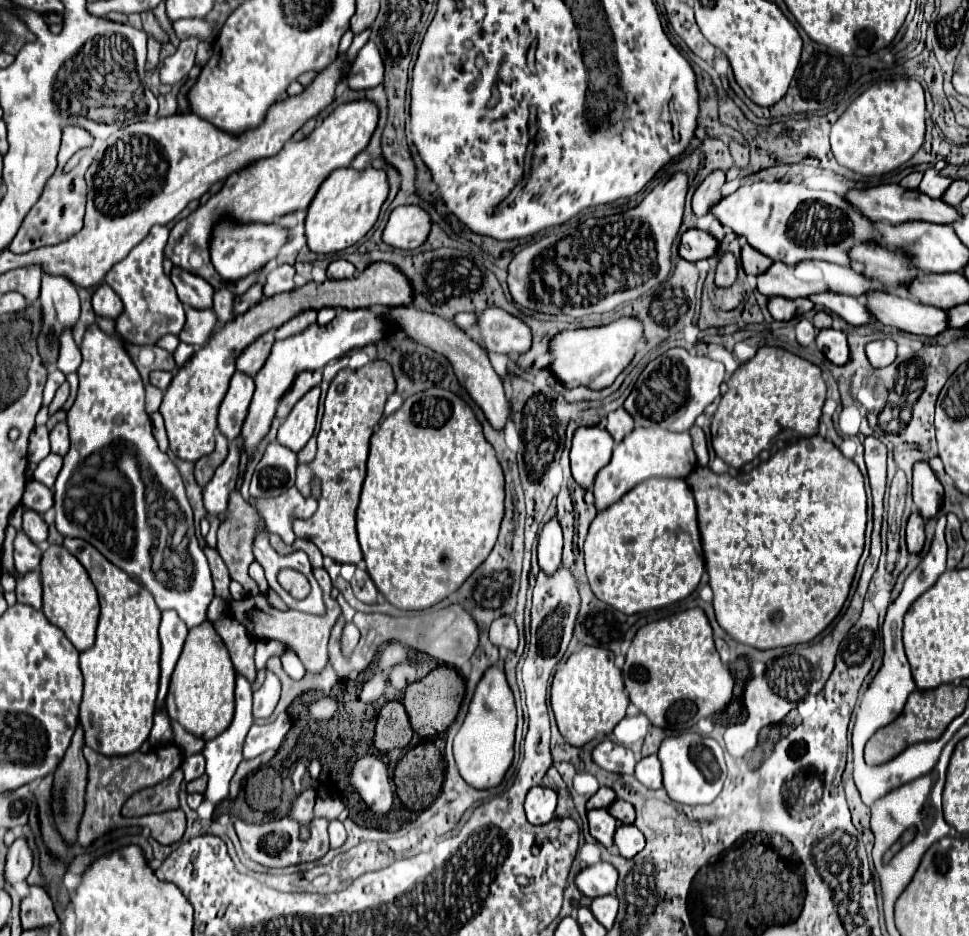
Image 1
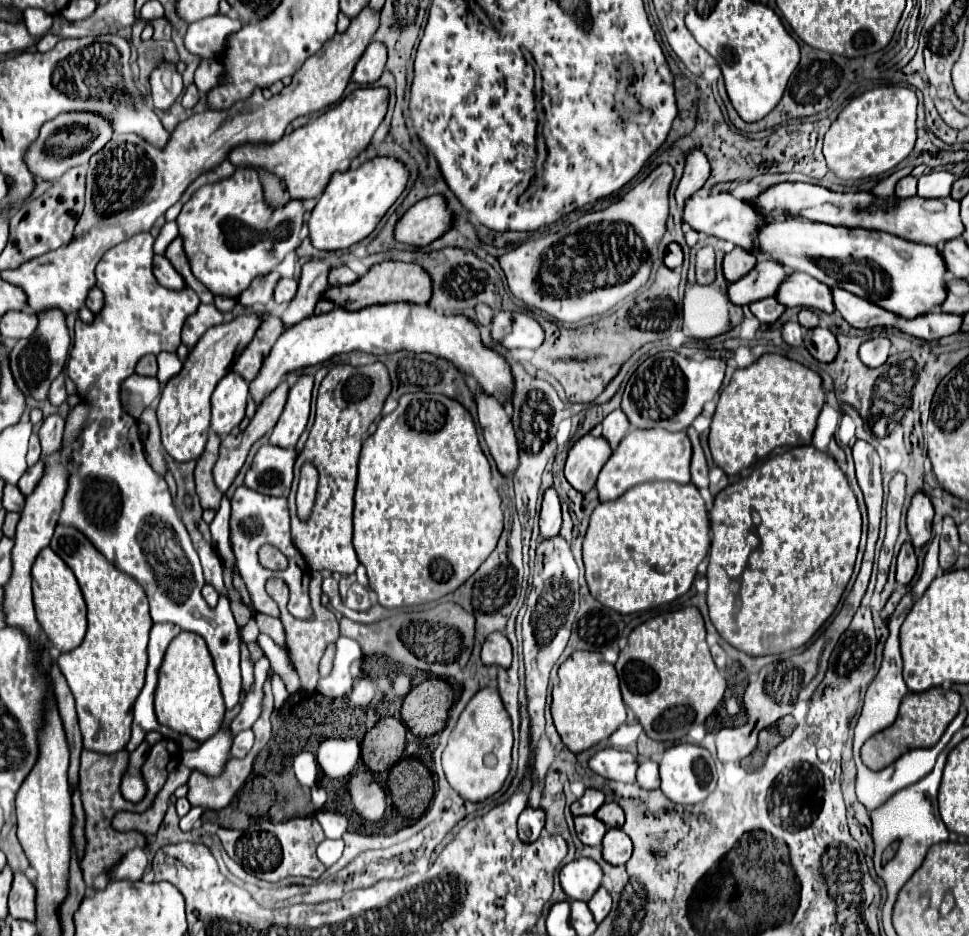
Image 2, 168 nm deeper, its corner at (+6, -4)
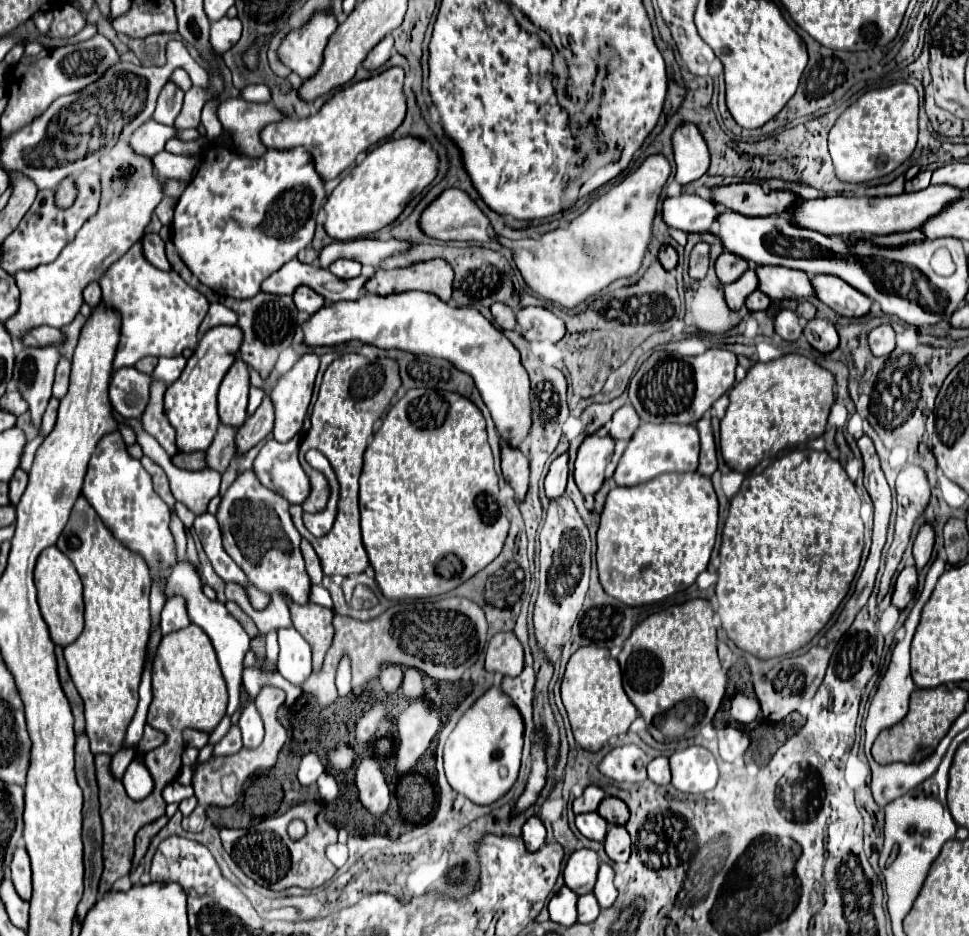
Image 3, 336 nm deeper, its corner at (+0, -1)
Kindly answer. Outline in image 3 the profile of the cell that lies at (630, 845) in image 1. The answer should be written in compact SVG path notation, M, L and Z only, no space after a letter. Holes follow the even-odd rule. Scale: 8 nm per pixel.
M611 825L607 835L605 835L605 853L609 855L609 859L613 861L627 861L631 855L631 837L627 835L627 829L621 825Z

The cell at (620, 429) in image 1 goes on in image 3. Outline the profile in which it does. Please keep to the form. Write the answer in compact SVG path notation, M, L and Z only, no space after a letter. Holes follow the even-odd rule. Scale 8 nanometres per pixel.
M625 403L621 409L615 411L609 435L613 439L625 439L625 441L629 441L633 437L633 433L637 431L637 427L639 427L639 415L631 407L631 403Z

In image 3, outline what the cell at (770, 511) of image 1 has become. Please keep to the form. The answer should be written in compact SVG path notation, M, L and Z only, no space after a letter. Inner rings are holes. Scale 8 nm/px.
M801 449L793 451L791 455L781 457L773 465L769 465L763 473L759 475L749 475L745 477L739 493L733 497L731 507L729 507L729 517L723 527L723 547L721 547L721 565L719 565L719 581L717 581L717 603L719 603L719 617L721 617L721 627L725 629L727 637L743 651L759 657L759 659L771 659L771 657L781 657L787 653L793 653L801 647L805 647L831 619L831 615L837 611L839 603L845 599L851 581L859 569L861 551L863 551L863 521L859 515L861 507L861 497L855 489L855 483L847 477L845 469L841 467L839 461L831 459L827 451L815 451L815 449Z

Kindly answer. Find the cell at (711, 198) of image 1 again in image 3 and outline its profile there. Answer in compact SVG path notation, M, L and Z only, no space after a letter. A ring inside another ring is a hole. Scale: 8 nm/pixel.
M683 123L671 135L675 155L675 179L679 185L687 185L709 169L709 149L695 123Z

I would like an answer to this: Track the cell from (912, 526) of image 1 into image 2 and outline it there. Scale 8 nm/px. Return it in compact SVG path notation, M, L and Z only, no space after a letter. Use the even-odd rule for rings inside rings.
M909 540L901 546L897 556L897 582L907 584L915 576L915 572L917 572L917 554Z

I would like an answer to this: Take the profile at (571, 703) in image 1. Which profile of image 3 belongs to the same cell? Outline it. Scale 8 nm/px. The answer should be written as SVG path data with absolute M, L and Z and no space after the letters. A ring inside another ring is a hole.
M581 647L575 651L567 663L561 697L569 713L575 741L587 751L599 751L611 737L627 733L629 725L637 719L637 709L621 685L619 663L609 655L609 649Z

